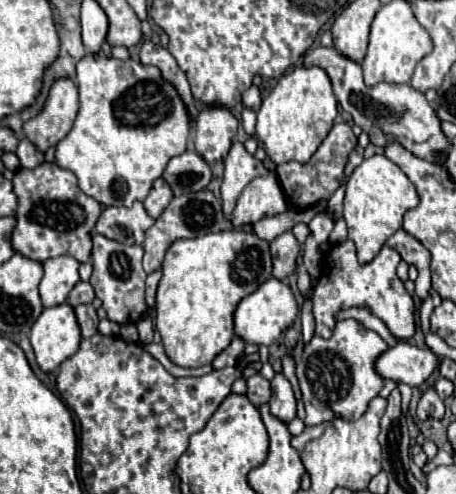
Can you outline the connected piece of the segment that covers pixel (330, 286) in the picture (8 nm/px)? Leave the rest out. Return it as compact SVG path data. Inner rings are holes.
M351 239L337 243L325 255L325 267L321 271L321 279L315 287L313 295L313 315L315 315L315 335L329 339L335 327L335 313L347 307L367 307L373 315L377 315L389 331L399 337L407 339L415 333L415 317L413 317L413 299L405 291L403 281L397 277L397 265L401 257L395 249L383 247L371 263L359 265L355 257L355 243Z

